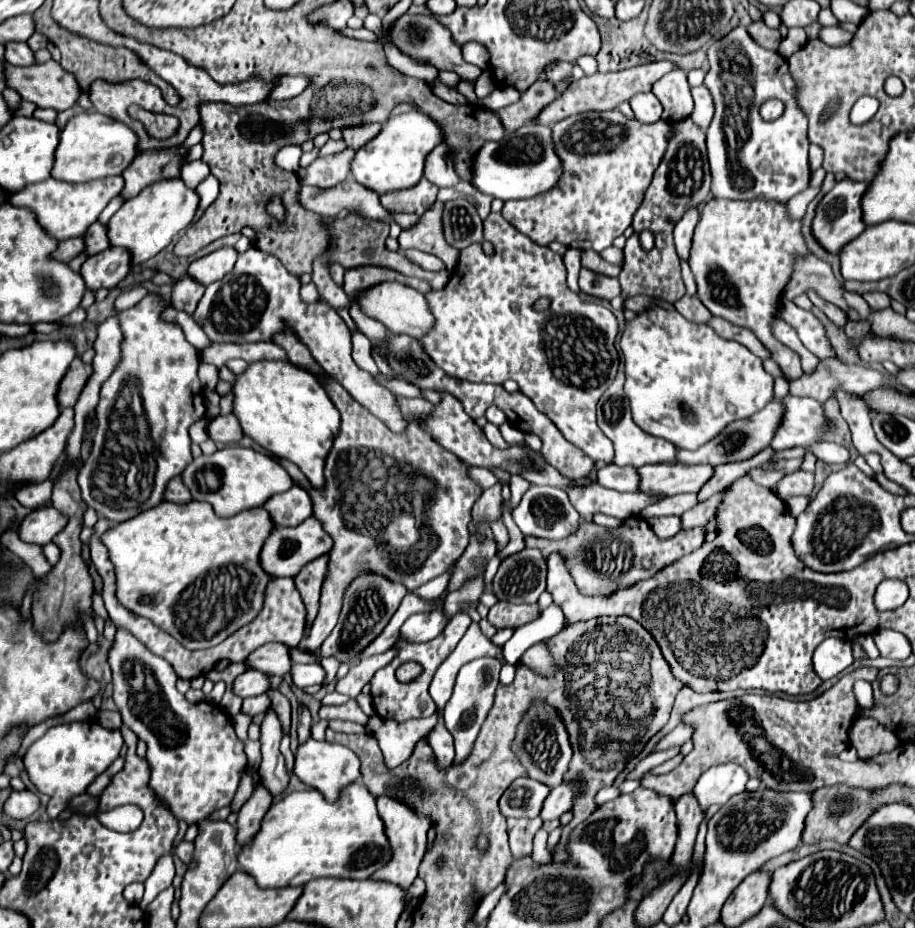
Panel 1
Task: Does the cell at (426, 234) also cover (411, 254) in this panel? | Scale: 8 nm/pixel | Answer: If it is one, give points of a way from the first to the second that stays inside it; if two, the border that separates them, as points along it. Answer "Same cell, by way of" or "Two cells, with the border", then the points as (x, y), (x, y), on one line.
Two cells, with the border (404, 253), (407, 249), (416, 249), (435, 255), (435, 257), (439, 257), (445, 263), (446, 269)

